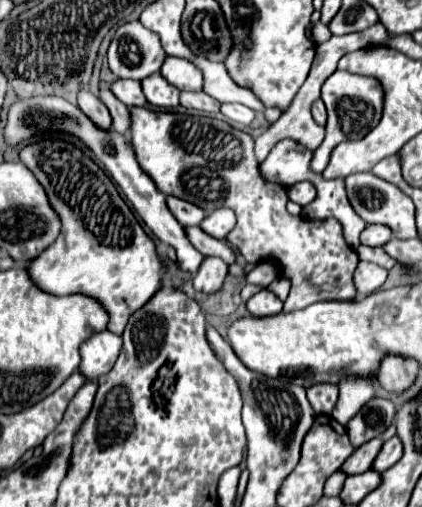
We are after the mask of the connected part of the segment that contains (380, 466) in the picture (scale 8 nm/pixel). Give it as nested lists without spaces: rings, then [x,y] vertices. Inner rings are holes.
[[[393,437],[393,439],[389,439],[389,441],[383,443],[383,447],[381,447],[381,451],[379,451],[379,455],[377,455],[377,459],[375,459],[375,463],[373,463],[371,469],[377,471],[377,473],[383,473],[393,463],[397,463],[397,459],[401,459],[401,455],[403,455],[401,441],[397,437]]]

